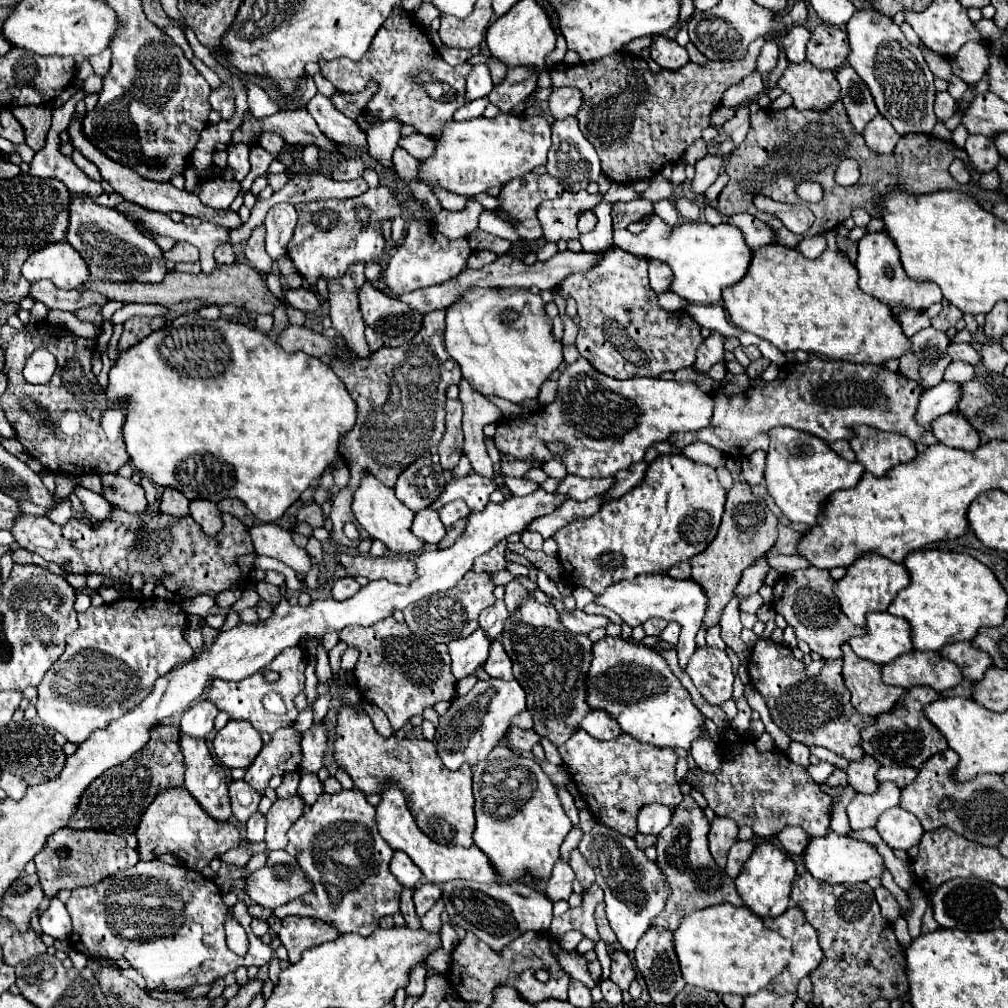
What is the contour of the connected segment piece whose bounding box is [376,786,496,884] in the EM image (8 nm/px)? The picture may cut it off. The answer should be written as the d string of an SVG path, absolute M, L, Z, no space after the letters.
M388 786L380 792L380 802L376 806L376 822L378 822L378 832L380 836L388 842L390 848L394 850L402 850L410 856L410 860L422 870L424 878L432 884L446 884L448 880L476 880L476 882L494 882L496 876L492 876L492 868L484 856L484 852L480 852L476 846L470 848L460 848L460 846L444 846L438 842L432 842L426 834L420 832L420 828L416 826L414 818L410 816L410 810L406 806L404 794L400 792L398 786Z

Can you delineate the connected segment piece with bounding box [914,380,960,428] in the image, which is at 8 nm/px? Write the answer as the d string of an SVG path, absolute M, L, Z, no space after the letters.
M940 382L936 388L928 390L922 394L914 420L916 424L926 428L930 425L933 418L939 415L939 412L948 413L956 408L960 400L960 384L952 384L952 382Z

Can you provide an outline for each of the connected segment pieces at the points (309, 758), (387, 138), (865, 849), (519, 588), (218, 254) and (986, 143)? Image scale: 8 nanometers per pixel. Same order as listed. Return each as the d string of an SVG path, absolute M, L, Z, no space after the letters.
M324 724L312 726L308 732L304 732L304 738L300 742L300 746L302 746L302 768L298 772L316 774L322 768L326 738L328 738L328 732L326 732Z
M388 120L386 124L378 124L368 128L366 138L368 138L368 154L382 166L382 168L392 168L392 154L398 146L400 140L400 128L402 124L398 120Z
M828 830L828 834L822 838L814 838L814 836L810 838L810 842L804 850L804 864L812 876L816 876L818 880L824 880L828 884L846 884L846 882L858 884L858 882L866 882L868 878L874 878L874 876L880 878L884 860L872 844L854 840L848 836L840 836L834 830Z
M512 580L510 584L506 584L506 588L504 588L504 602L506 602L506 608L510 610L510 612L514 612L520 604L522 604L522 600L530 594L518 580Z
M224 244L224 246L216 248L214 258L216 258L216 262L218 262L218 264L234 264L234 260L236 260L234 250L232 250L232 246L230 246L230 244Z
M968 136L964 150L968 154L972 170L976 170L980 174L996 170L998 162L1000 162L1000 156L996 152L996 146L992 144L992 138L986 138L986 136Z

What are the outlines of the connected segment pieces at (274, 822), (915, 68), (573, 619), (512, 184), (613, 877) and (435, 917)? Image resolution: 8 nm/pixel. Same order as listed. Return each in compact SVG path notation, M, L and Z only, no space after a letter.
M300 796L288 800L276 800L266 814L266 848L268 850L284 850L288 844L286 832L290 826L304 814L304 802Z
M856 10L846 24L848 32L848 62L858 72L858 76L870 88L876 108L900 136L910 132L930 134L938 122L934 114L934 76L922 56L922 50L906 40L900 26L876 10Z
M574 610L574 612L560 612L560 622L564 628L568 628L570 632L576 634L588 634L590 630L598 628L598 626L606 626L610 620L606 616L596 616L596 614L586 614L582 610Z
M530 172L516 180L510 180L502 188L500 210L518 218L516 230L522 240L540 240L544 234L542 234L542 226L536 218L536 210L544 200L556 198L562 192L564 192L564 188L562 188L560 180L556 180L548 174Z
M596 824L592 832L584 834L578 844L580 854L588 860L588 864L596 872L596 884L604 890L606 916L610 920L612 930L618 936L622 950L634 952L640 936L650 928L652 918L656 918L664 908L664 896L668 896L668 884L664 884L664 876L660 876L660 868L656 862L650 862L644 856L644 850L636 848L634 838L620 836L616 830Z
M438 902L428 914L424 914L424 918L422 918L422 926L424 926L426 932L438 932L438 930L440 930L440 926L442 926L442 918L440 918L440 914L442 914L442 912L444 912L444 904Z

